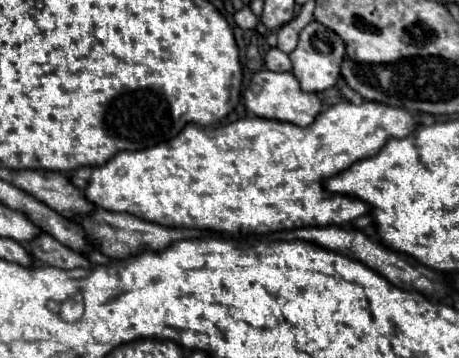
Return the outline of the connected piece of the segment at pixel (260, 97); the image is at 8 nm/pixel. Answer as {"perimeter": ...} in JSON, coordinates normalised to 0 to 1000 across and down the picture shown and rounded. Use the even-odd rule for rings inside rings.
{"perimeter":[[[562,198],[545,237],[532,254],[532,282],[536,282],[536,304],[549,310],[562,327],[580,327],[580,332],[606,332],[606,338],[627,338],[654,355],[680,349],[684,332],[693,327],[693,316],[702,310],[702,277],[688,260],[662,260],[654,249],[649,221],[636,204],[597,204],[597,198]]]}

